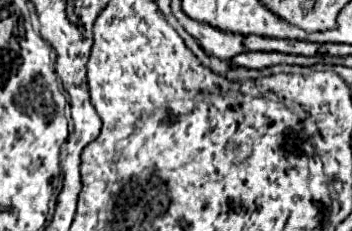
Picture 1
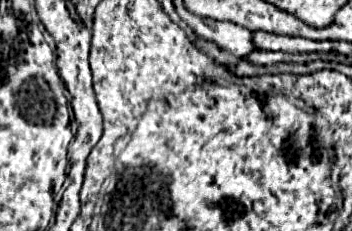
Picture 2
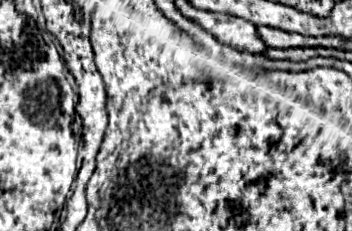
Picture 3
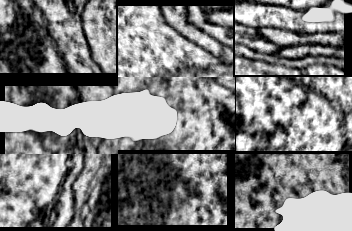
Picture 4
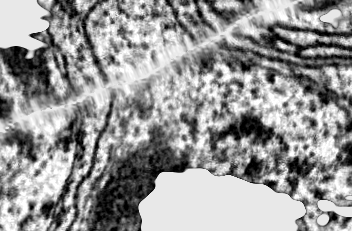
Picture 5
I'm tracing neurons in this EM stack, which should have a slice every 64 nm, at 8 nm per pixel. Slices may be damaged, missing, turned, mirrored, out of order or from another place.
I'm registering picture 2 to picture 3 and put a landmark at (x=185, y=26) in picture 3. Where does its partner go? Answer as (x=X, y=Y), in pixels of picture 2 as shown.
(x=193, y=30)

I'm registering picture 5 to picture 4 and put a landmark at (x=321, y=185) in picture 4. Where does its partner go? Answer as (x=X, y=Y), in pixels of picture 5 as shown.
(x=325, y=192)

